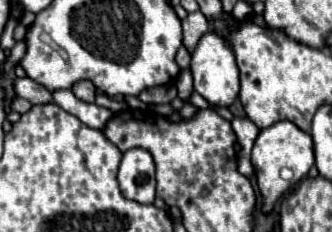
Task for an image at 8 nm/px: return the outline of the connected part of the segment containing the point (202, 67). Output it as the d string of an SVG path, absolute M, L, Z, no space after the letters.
M208 31L200 37L200 41L192 53L190 71L194 75L194 91L198 91L212 105L228 107L238 97L240 81L238 81L238 67L236 67L234 53L228 47L228 43L220 35L216 35L214 31Z

